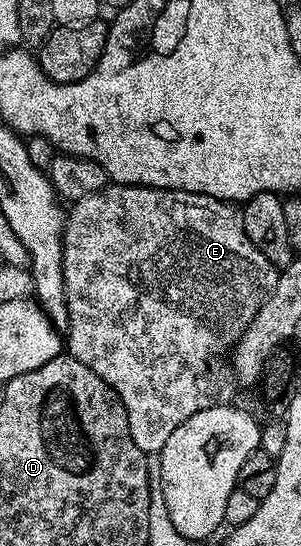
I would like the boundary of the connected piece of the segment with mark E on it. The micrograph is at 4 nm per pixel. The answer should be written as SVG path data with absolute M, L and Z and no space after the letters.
M111 183L103 191L87 195L87 199L72 202L65 219L63 283L69 316L68 356L79 359L83 367L91 367L91 371L95 371L95 375L99 375L99 379L103 379L103 383L110 385L115 395L119 395L127 411L127 423L131 427L131 439L135 439L135 447L139 447L146 455L160 454L163 443L167 443L171 431L175 431L179 423L191 419L191 415L195 415L200 409L210 409L213 405L222 404L223 399L232 398L229 396L232 395L233 389L235 390L235 378L227 358L243 331L255 319L259 307L277 285L278 276L279 270L259 252L259 247L255 247L251 239L247 239L241 209L236 204L220 201L202 193Z

